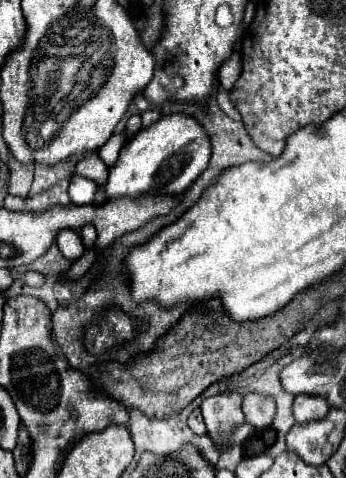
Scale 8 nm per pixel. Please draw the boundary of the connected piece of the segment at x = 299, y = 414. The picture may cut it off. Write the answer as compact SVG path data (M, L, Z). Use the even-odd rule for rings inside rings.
M306 394L296 396L294 406L292 406L294 422L300 422L300 424L324 418L328 414L328 410L330 408L328 408L324 398L320 398L320 396L306 396Z

